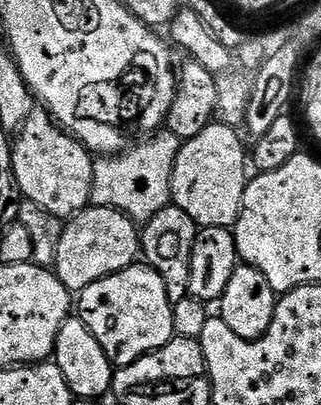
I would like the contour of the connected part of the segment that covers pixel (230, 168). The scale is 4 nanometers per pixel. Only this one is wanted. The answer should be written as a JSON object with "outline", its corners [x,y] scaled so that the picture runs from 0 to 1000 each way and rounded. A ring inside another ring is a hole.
{"outline":[[[664,299],[558,365],[533,430],[533,486],[542,509],[576,516],[623,563],[720,565],[745,541],[751,496],[776,449],[776,373],[757,365],[745,328],[729,314]]]}

